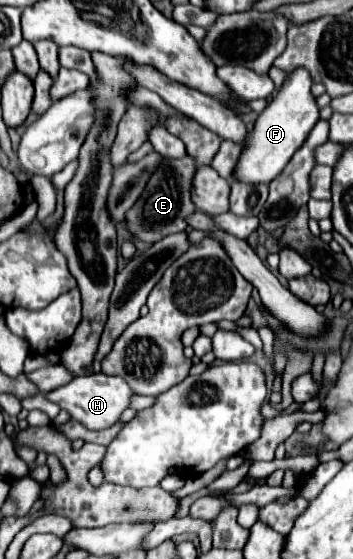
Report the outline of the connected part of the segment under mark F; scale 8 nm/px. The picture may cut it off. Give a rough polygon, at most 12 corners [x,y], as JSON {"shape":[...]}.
{"shape":[[307,69],[257,117],[233,179],[269,183],[319,121]]}

